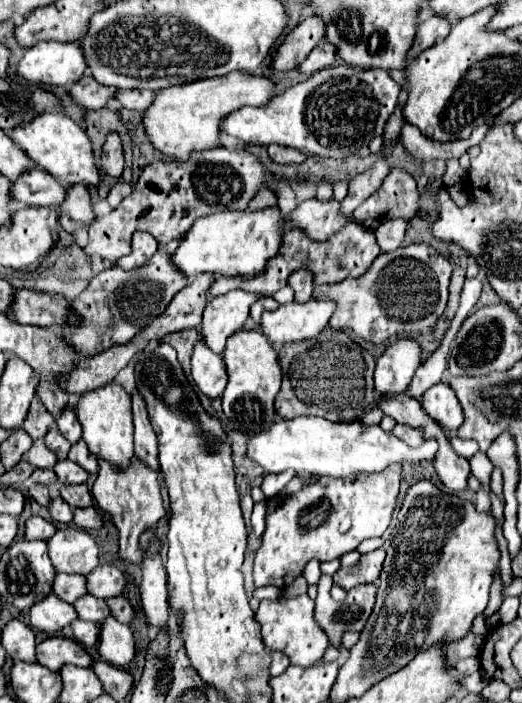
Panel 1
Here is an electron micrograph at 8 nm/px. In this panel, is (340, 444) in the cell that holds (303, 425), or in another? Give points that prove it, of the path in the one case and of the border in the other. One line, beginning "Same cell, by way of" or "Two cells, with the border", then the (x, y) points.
Same cell, by way of (322, 435)

